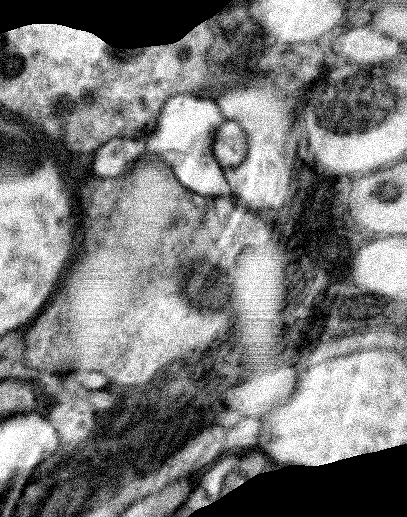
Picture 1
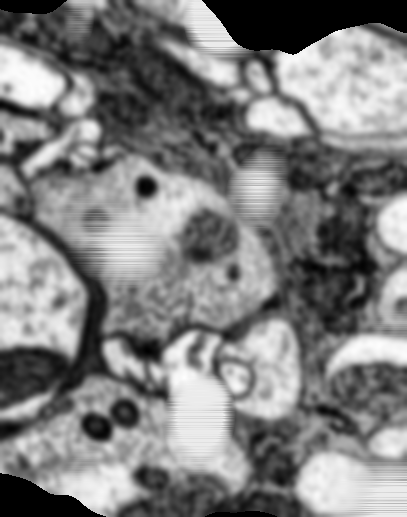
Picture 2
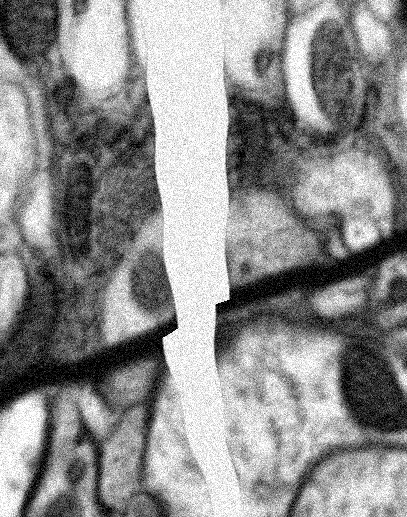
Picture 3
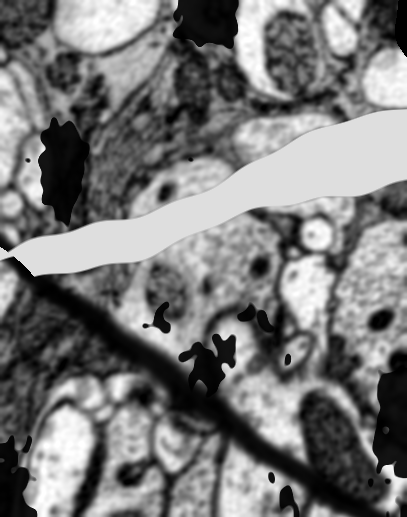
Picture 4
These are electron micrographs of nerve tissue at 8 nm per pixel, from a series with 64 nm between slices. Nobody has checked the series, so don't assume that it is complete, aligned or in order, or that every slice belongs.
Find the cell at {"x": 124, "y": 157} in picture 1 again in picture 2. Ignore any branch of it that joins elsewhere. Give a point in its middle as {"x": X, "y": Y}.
{"x": 121, "y": 360}

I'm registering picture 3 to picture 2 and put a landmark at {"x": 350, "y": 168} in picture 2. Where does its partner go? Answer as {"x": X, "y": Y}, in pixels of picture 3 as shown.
{"x": 66, "y": 144}

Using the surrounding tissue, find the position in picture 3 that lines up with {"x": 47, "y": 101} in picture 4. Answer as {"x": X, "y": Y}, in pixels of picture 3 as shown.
{"x": 51, "y": 119}

